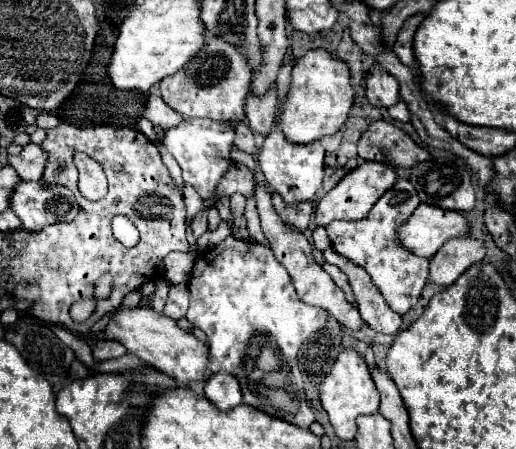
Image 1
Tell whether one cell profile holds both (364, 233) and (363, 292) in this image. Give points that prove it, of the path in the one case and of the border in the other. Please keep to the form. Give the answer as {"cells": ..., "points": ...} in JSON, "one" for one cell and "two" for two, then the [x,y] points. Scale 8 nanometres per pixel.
{"cells":"two","points":[[331,247],[338,254],[344,256],[344,258],[364,268],[370,275],[370,278],[372,278],[372,282],[380,289],[386,304],[397,313]]}

